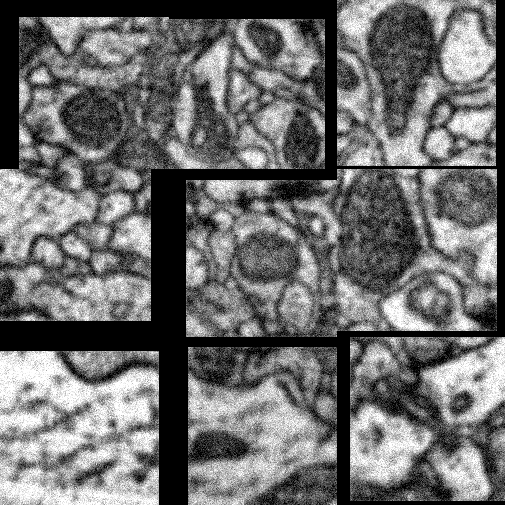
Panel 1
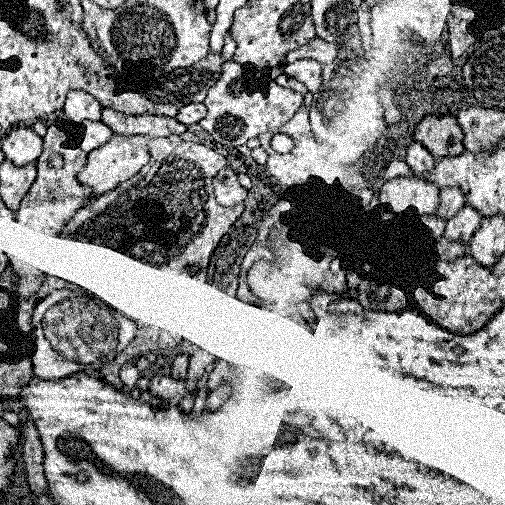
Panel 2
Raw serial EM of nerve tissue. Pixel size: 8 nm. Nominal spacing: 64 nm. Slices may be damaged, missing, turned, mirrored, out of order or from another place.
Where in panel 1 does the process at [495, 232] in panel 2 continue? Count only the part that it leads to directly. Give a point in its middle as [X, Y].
[45, 251]

